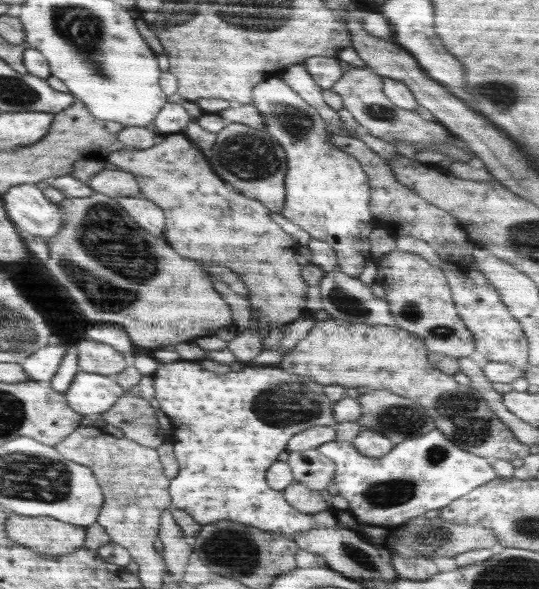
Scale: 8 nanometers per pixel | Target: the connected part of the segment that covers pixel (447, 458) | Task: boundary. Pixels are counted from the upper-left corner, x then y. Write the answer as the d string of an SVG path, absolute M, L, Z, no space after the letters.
M437 428L423 435L407 437L379 459L371 459L367 454L360 452L351 442L341 440L319 444L316 450L335 463L332 485L337 487L338 495L349 502L349 511L357 519L357 522L366 528L377 527L377 531L397 528L399 523L404 525L403 521L407 521L407 519L424 515L431 509L446 507L455 499L496 479L491 464L492 460L468 452L461 445L447 439L446 435Z

